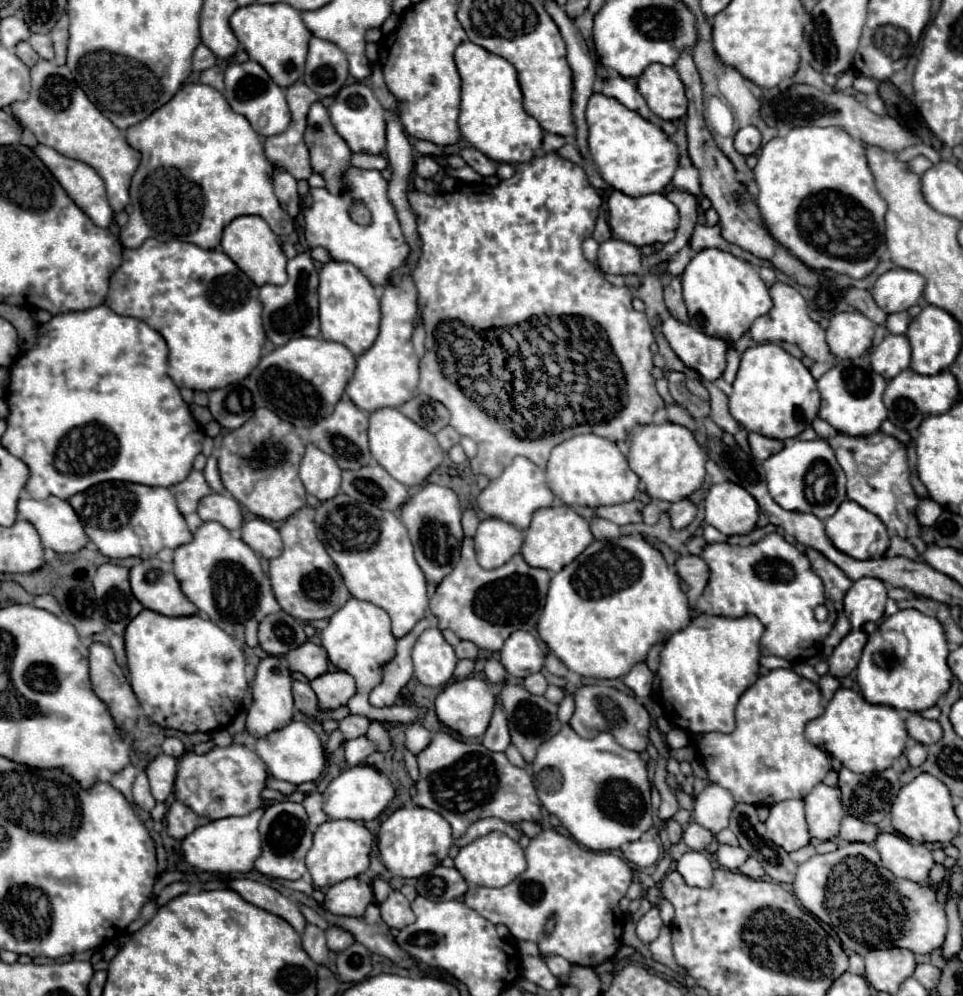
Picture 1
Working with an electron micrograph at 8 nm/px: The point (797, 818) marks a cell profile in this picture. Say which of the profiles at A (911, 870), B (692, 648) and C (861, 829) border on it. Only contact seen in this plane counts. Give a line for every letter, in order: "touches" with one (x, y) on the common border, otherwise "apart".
A: apart
B: apart
C: apart

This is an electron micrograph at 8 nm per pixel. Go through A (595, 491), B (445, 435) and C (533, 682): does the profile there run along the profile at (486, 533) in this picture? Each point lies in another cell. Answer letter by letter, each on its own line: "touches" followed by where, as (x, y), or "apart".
A: apart
B: apart
C: apart

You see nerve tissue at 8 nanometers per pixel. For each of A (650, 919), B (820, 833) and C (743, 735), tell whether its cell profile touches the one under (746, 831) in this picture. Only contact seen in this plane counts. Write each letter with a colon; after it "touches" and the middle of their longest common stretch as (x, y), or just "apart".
A: apart
B: apart
C: touches (747, 803)

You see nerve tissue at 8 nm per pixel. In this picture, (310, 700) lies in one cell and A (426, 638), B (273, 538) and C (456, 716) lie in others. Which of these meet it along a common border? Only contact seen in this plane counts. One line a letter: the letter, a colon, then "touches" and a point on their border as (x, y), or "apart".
A: apart
B: apart
C: apart

